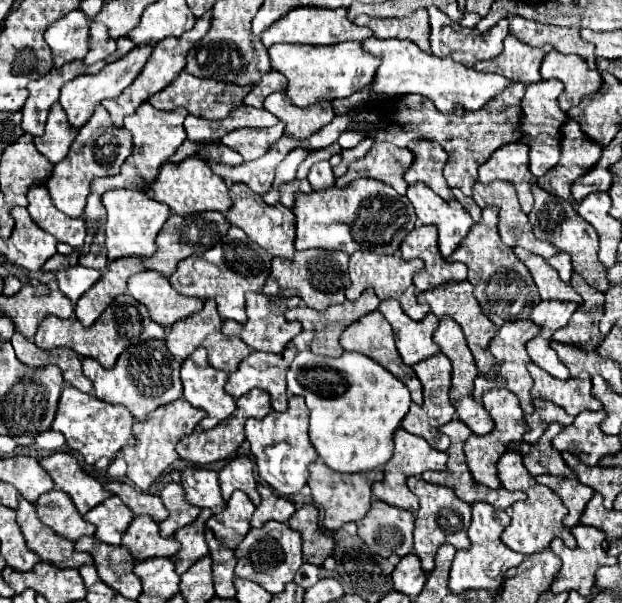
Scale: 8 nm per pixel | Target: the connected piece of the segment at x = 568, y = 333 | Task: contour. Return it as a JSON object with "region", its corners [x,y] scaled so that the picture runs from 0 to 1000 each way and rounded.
{"region":[[[931,454],[918,458],[921,481],[937,494],[937,504],[918,524],[915,537],[889,554],[892,567],[918,570],[934,580],[957,580],[969,557],[963,554],[963,531],[969,524],[969,488],[950,478]]]}

